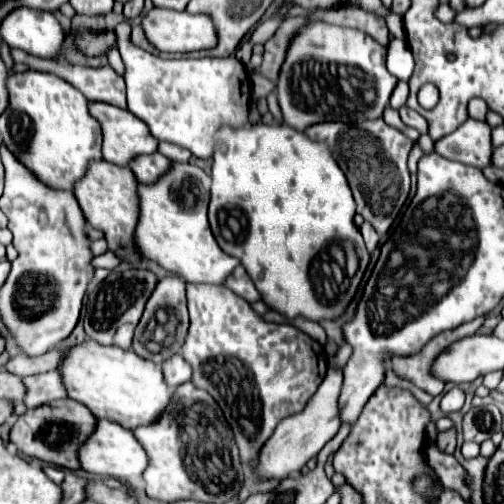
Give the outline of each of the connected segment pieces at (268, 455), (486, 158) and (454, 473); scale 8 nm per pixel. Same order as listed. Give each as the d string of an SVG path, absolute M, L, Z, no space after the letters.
M330 368L326 372L318 392L312 396L310 404L306 404L306 408L300 414L288 416L286 420L282 420L282 424L278 424L270 444L266 444L266 448L262 450L262 460L256 468L258 476L286 478L290 474L298 474L306 466L306 462L312 456L316 456L328 440L332 440L336 436L336 432L340 430L340 424L342 424L340 422L340 406L338 406L342 383L343 372Z
M468 118L460 128L436 142L436 152L462 164L486 168L490 164L492 152L490 126L486 122Z
M430 440L424 448L424 458L428 462L428 466L434 470L434 474L438 476L438 480L446 486L446 488L454 488L458 490L464 500L468 500L468 486L464 482L464 468L456 462L456 458L452 454L444 454L444 452L438 452L434 448L434 442Z

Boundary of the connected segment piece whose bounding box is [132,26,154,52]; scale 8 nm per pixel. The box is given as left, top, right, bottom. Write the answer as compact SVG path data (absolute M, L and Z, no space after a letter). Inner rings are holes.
M134 26L134 28L132 28L132 40L134 40L134 44L138 44L140 48L144 48L144 50L148 50L148 52L154 52L152 46L150 46L150 40L146 38L146 34L144 34L144 30L142 30L142 26Z

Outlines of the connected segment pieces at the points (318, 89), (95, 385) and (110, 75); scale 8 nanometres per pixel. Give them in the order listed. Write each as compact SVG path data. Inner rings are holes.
M308 22L306 26L298 28L298 32L292 36L288 44L286 60L276 80L276 94L284 122L290 124L292 128L306 130L312 124L328 122L328 120L350 122L350 120L380 118L398 82L398 78L386 70L384 58L386 58L386 48L382 48L370 34L362 30L326 24L326 22Z
M94 340L74 346L66 354L60 372L68 388L68 398L86 404L96 418L114 420L126 430L156 422L174 398L174 390L166 384L162 368L152 360L118 346L102 346Z
M12 50L14 62L24 62L34 70L54 72L74 88L78 88L90 102L106 102L120 108L126 108L126 88L124 78L112 66L88 68L88 66L68 66L38 60L38 56L26 56L26 52Z

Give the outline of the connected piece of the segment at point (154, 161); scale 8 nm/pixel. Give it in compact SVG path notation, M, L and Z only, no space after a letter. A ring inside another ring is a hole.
M156 152L154 156L138 156L138 160L134 160L134 164L130 164L130 168L136 174L140 184L154 184L166 172L170 172L172 160L168 160L166 156Z

